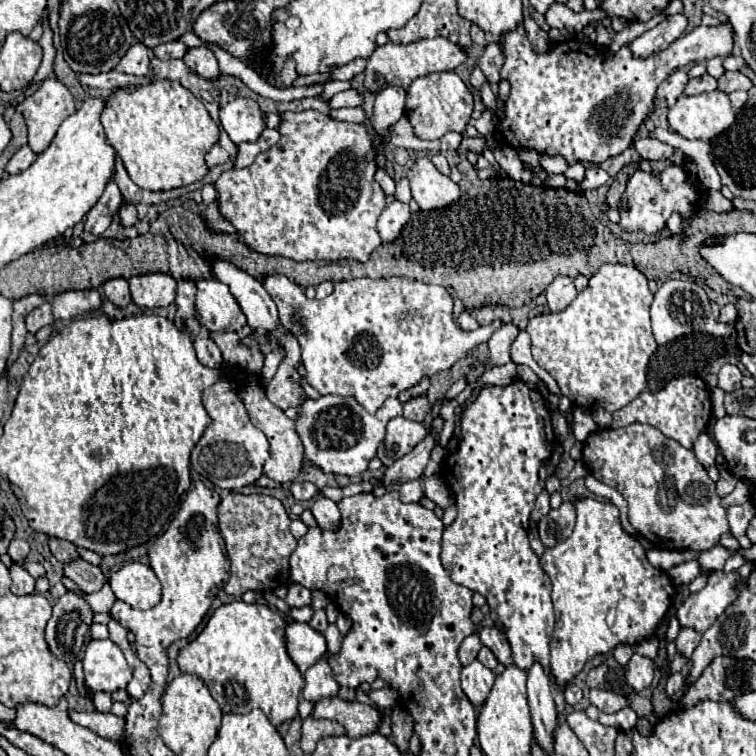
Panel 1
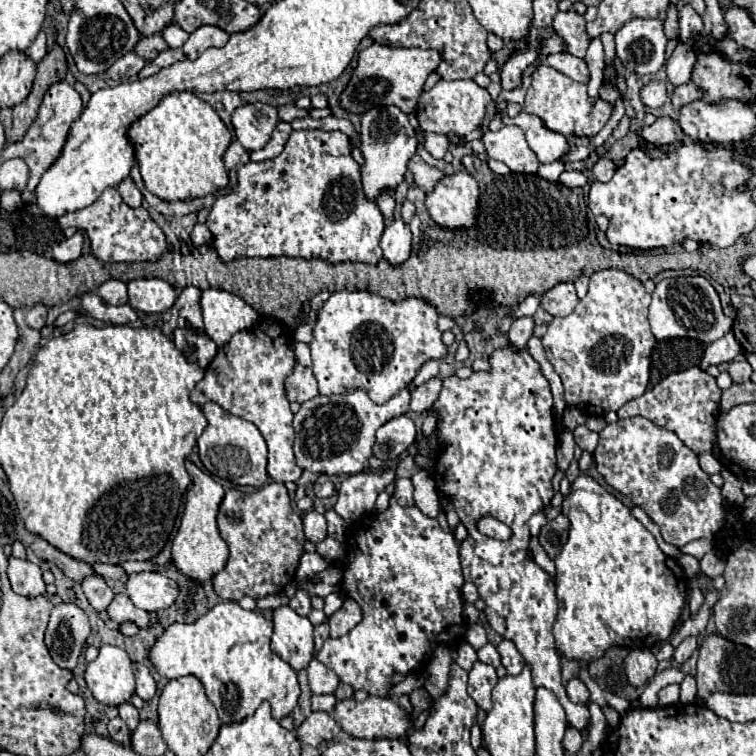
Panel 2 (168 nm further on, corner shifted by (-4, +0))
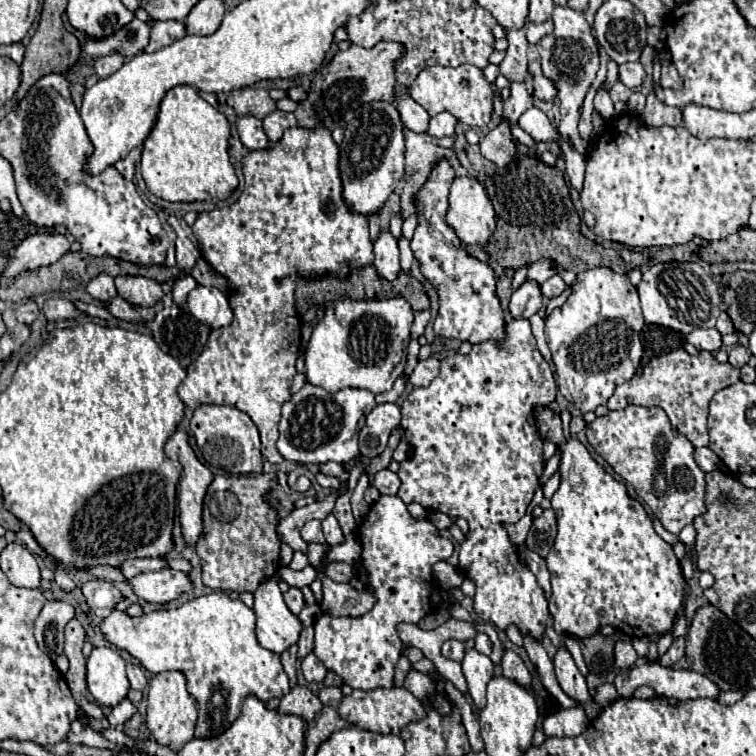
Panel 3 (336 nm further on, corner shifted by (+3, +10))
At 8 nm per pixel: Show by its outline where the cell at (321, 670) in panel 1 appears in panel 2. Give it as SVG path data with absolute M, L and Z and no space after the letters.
M317 658L311 660L307 674L309 674L309 688L313 694L333 694L339 686L337 674L329 670L325 664L321 664Z

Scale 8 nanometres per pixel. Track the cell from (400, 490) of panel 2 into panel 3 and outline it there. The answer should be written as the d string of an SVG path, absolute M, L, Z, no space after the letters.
M386 468L386 470L380 470L374 474L372 486L378 488L380 494L396 494L400 488L400 478Z

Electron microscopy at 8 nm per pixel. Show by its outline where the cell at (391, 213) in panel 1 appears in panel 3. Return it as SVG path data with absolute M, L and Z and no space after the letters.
M380 232L380 238L374 242L374 268L380 278L396 280L400 272L400 254L398 242L390 232Z

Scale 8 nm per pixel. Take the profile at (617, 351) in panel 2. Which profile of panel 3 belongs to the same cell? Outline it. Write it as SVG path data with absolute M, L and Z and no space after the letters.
M606 266L580 272L570 298L560 308L554 308L546 316L546 340L552 352L552 362L556 368L554 374L560 394L568 402L572 402L572 406L578 408L582 414L594 412L596 406L606 404L608 398L614 394L614 388L628 382L634 376L636 368L640 366L642 328L644 328L644 318L638 302L638 292L630 284L626 274L616 274Z

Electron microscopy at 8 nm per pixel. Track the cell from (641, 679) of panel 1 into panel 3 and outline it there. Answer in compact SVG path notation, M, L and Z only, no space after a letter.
M618 640L616 648L614 648L614 664L620 670L628 670L628 668L632 668L636 664L636 660L638 660L638 654L634 652L632 644L624 642L624 640Z

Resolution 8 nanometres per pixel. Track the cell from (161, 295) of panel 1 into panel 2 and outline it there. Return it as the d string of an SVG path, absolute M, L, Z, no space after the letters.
M143 278L129 282L129 306L145 314L165 312L177 298L175 288L161 278Z

